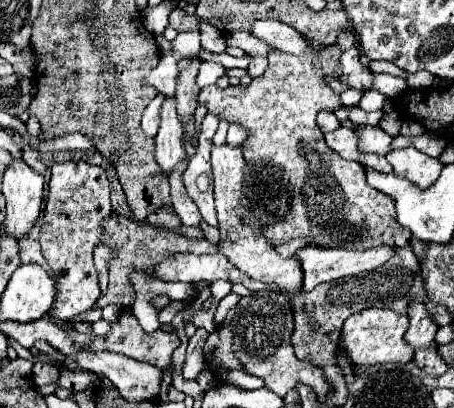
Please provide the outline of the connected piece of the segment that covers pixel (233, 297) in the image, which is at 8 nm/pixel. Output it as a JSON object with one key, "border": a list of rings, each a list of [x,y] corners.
{"border":[[[231,292],[230,294],[228,294],[221,300],[216,310],[215,316],[214,316],[216,325],[220,326],[220,324],[222,324],[222,322],[224,321],[224,317],[226,316],[228,310],[234,304],[237,304],[241,298],[242,298],[241,296]]]}

